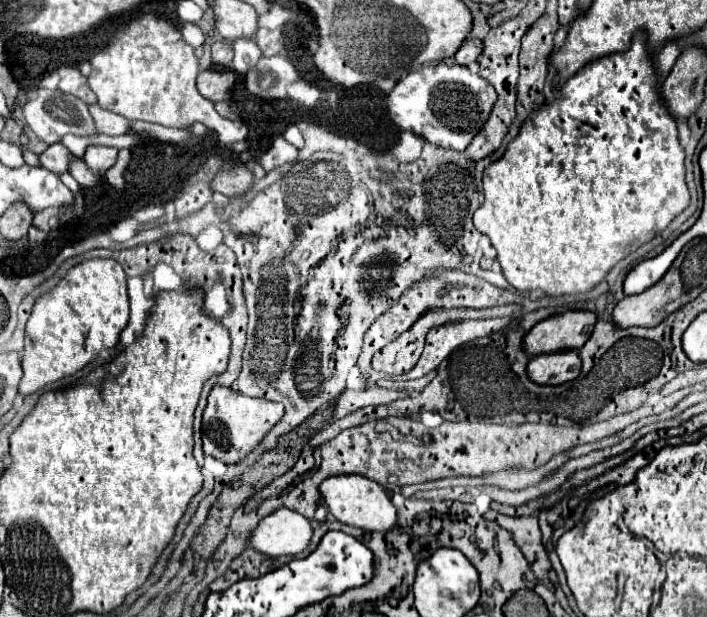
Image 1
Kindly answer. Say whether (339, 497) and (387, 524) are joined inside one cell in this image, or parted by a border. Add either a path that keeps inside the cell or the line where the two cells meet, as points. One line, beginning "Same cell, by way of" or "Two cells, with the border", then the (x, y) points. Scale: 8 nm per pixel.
Same cell, by way of (357, 501)

